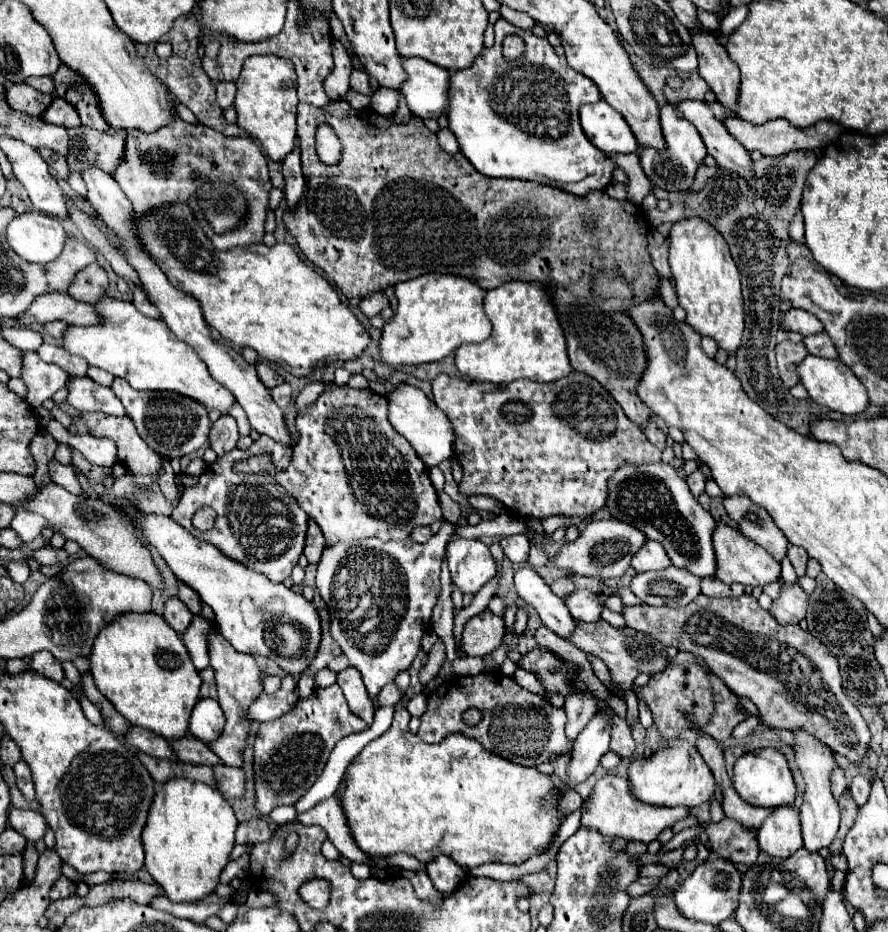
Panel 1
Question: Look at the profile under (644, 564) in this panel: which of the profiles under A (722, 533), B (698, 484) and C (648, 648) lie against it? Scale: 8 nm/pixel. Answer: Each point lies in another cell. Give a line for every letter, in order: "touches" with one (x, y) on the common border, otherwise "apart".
A: apart
B: apart
C: apart

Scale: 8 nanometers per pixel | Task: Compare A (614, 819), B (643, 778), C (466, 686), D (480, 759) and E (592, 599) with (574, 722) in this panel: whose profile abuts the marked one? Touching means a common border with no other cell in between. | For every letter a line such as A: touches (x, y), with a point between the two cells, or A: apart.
A: apart
B: apart
C: touches (564, 725)
D: apart
E: apart

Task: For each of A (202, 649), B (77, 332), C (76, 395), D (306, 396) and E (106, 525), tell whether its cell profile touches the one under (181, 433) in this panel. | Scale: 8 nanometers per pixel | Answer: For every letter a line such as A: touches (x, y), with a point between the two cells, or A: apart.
A: apart
B: touches (162, 390)
C: touches (119, 399)
D: apart
E: apart

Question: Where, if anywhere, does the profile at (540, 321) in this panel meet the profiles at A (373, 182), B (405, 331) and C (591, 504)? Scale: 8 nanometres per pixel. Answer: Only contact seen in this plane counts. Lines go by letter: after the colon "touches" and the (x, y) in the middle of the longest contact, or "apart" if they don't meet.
A: touches (552, 307)
B: touches (489, 322)
C: touches (515, 381)

